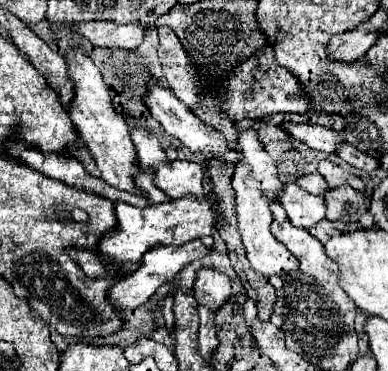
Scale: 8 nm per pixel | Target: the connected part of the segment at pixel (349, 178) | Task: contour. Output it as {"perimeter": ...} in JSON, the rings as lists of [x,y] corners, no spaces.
{"perimeter":[[[329,159],[319,161],[319,173],[325,177],[325,181],[329,183],[331,189],[341,187],[341,185],[345,185],[345,183],[351,185],[355,191],[363,191],[363,189],[365,189],[365,183],[363,183],[357,175],[347,173],[345,169],[341,169],[339,165],[335,165],[335,163],[329,161]]]}

